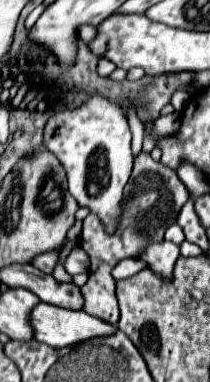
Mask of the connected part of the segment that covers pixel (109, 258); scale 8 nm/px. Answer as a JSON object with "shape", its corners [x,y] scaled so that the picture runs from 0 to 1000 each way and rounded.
{"shape":[[[662,398],[643,408],[643,440],[614,466],[614,482],[595,487],[595,545],[567,602],[538,618],[519,618],[500,613],[490,586],[452,565],[424,560],[395,576],[386,649],[433,675],[424,733],[386,754],[386,770],[405,780],[395,812],[414,822],[443,822],[519,848],[567,843],[567,801],[548,780],[548,733],[529,723],[529,707],[586,675],[652,675],[700,639],[767,634],[795,592],[833,586],[843,560],[881,529],[890,529],[890,492],[852,471],[843,450],[805,445],[805,435],[767,435],[767,424],[738,424],[700,398]]]}

